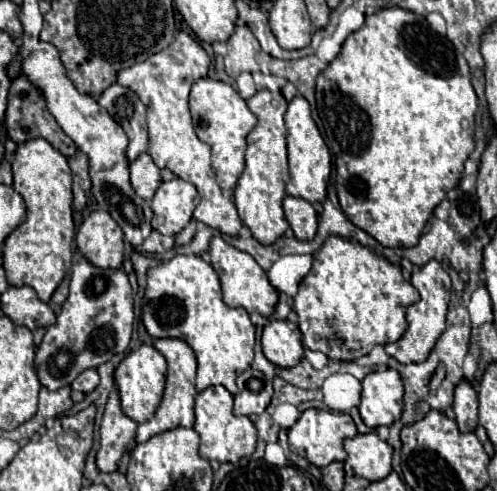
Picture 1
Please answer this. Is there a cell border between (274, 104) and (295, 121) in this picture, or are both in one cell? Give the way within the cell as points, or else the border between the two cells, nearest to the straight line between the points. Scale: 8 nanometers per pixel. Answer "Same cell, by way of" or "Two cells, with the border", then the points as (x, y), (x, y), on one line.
Two cells, with the border (286, 195), (290, 174), (286, 145), (287, 129), (284, 115), (287, 111), (288, 103)

